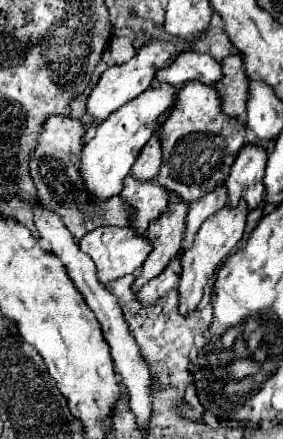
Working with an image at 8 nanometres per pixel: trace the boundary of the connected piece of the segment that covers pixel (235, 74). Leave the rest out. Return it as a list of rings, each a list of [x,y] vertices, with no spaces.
[[[230,55],[222,61],[222,71],[222,81],[214,83],[222,97],[222,111],[244,121],[244,101],[248,99],[248,75],[244,73],[244,61],[240,61],[240,55]]]

